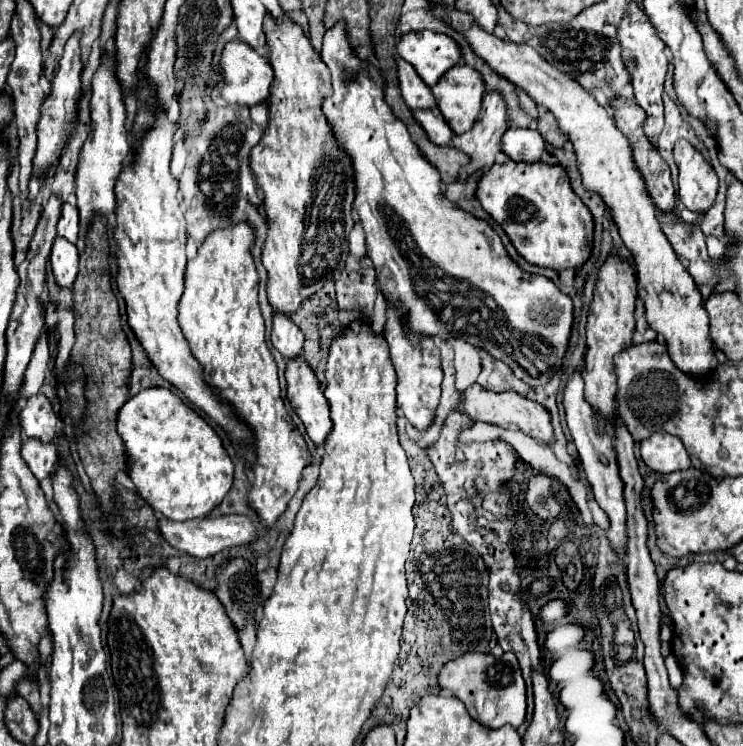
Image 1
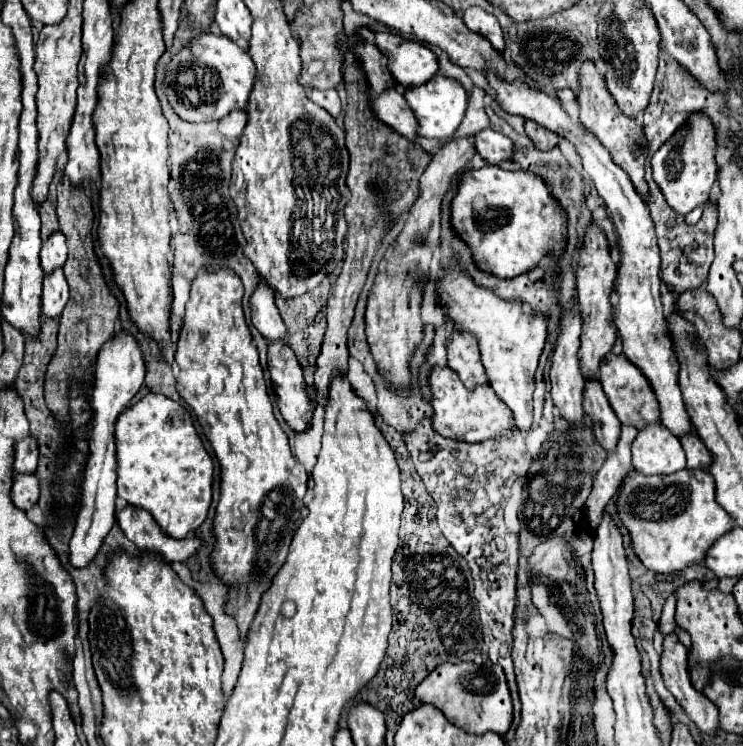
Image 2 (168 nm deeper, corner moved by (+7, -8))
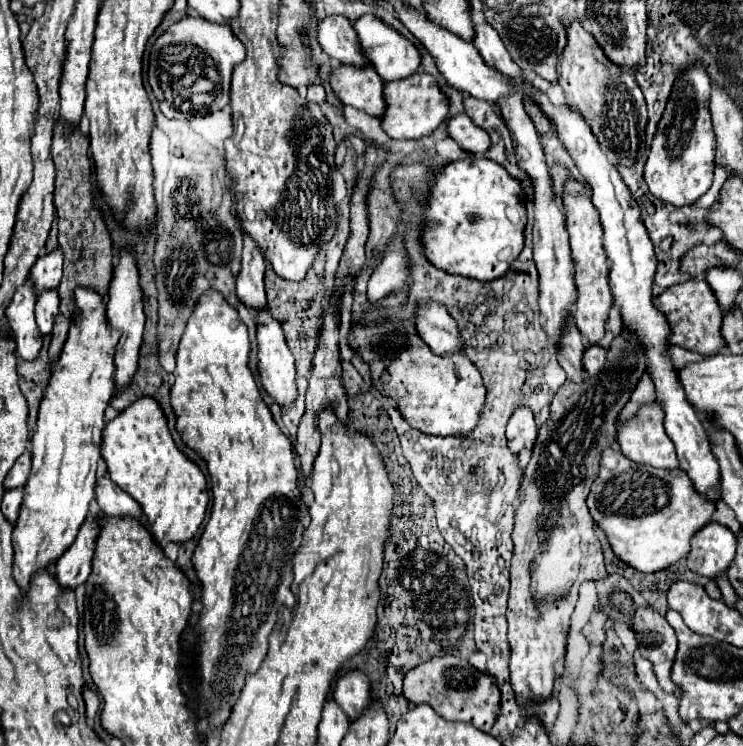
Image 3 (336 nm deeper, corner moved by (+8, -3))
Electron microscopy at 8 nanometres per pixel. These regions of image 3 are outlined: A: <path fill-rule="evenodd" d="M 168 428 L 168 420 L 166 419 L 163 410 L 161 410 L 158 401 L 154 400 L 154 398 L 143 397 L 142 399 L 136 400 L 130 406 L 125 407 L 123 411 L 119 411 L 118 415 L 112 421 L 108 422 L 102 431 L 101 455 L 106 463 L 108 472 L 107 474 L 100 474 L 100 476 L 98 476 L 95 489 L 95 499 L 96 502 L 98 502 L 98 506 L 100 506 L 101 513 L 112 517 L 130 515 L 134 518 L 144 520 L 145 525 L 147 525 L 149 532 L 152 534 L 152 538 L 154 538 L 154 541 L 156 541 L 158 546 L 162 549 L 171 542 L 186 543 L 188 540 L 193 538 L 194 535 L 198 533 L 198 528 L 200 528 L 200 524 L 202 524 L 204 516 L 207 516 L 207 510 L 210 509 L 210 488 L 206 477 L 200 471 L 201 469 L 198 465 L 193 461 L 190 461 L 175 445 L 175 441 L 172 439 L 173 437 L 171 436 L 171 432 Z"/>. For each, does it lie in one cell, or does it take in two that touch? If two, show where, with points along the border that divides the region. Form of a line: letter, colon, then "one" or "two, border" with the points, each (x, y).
A: two, border (106, 475), (137, 503), (141, 510), (142, 518)

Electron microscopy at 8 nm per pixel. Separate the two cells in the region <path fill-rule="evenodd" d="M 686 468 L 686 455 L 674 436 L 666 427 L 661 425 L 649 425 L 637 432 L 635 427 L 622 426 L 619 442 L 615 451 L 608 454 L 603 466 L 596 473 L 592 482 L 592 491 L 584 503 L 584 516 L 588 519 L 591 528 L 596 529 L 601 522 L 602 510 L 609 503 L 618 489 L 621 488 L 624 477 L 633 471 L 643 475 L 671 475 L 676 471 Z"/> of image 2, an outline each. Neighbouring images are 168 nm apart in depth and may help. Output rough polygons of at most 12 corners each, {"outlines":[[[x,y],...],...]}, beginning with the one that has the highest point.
{"outlines":[[[662,424],[640,430],[634,471],[671,475],[686,468],[678,437]],[[622,426],[615,451],[595,475],[583,507],[593,529],[634,471],[635,427]]]}

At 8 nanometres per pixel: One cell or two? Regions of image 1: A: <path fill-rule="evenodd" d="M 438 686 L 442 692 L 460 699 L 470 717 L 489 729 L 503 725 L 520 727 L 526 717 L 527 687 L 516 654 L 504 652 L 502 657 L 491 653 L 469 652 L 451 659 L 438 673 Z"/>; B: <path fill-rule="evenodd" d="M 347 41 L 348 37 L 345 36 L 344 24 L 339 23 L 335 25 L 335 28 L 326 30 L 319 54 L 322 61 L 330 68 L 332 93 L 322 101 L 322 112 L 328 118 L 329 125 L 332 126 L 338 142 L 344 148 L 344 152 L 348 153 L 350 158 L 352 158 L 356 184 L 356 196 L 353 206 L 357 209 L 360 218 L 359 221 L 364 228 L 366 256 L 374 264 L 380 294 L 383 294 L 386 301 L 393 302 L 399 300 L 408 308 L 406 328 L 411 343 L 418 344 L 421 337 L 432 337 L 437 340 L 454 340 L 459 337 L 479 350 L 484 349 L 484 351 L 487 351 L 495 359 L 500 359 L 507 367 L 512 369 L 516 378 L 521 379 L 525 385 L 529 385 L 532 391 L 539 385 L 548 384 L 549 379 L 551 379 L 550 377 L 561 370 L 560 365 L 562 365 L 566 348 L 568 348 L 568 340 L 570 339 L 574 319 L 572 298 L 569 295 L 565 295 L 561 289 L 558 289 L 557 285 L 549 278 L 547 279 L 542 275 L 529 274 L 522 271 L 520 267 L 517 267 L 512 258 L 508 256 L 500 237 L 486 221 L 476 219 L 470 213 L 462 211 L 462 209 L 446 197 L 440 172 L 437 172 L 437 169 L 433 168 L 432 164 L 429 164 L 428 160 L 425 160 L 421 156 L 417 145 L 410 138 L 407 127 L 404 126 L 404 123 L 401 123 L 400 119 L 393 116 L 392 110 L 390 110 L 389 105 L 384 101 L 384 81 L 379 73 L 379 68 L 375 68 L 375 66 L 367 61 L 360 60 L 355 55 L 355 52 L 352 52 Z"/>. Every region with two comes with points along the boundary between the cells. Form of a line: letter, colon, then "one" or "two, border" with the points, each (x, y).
A: one
B: one

